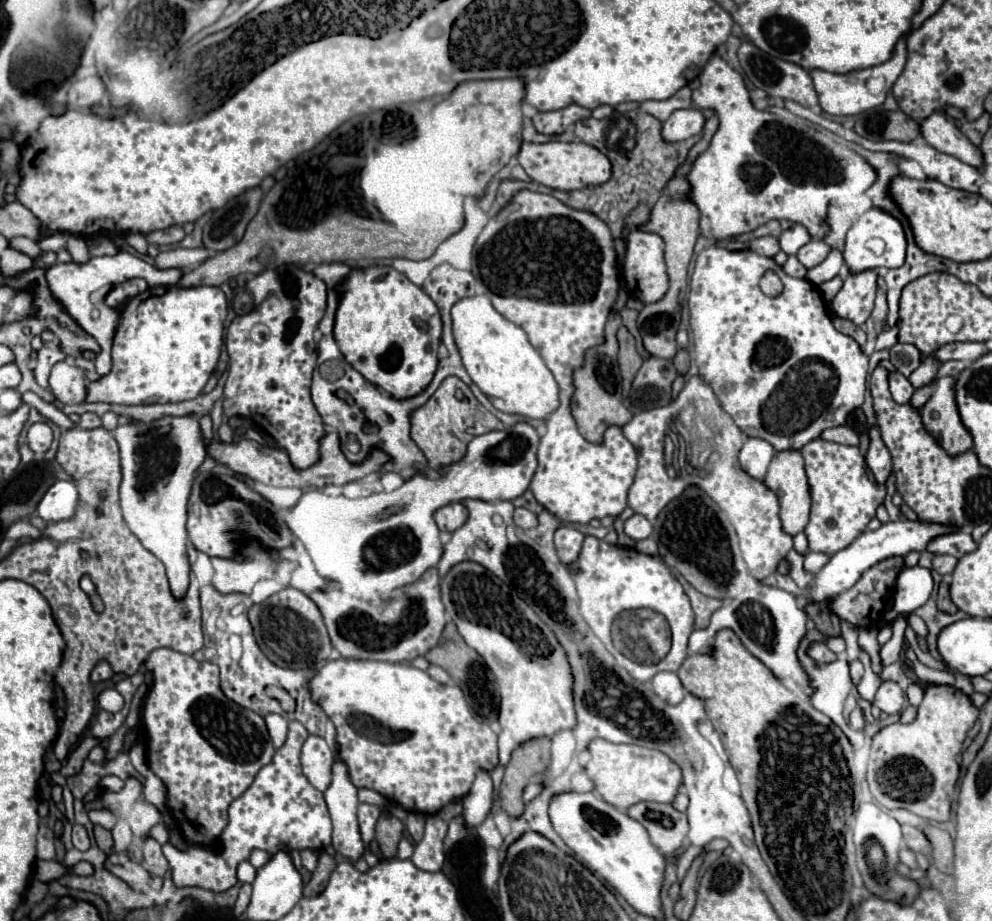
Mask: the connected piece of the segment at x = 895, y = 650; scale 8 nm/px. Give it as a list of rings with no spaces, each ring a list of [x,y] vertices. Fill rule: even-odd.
[[[900,617],[900,619],[892,625],[894,635],[892,635],[892,639],[890,639],[886,645],[882,645],[882,649],[880,649],[882,665],[890,665],[890,663],[894,663],[894,661],[900,659],[900,653],[902,653],[902,647],[904,647],[904,631],[906,631],[906,627],[908,627],[906,617]]]

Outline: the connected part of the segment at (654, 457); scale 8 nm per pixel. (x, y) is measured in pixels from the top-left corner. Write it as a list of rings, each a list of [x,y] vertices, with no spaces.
[[[700,377],[688,379],[678,399],[668,407],[634,415],[634,419],[622,427],[622,433],[636,449],[640,449],[636,477],[628,491],[628,507],[634,513],[654,521],[688,485],[698,485],[726,511],[740,537],[740,549],[752,577],[762,581],[776,571],[778,563],[792,549],[792,537],[782,531],[778,517],[778,497],[762,481],[752,479],[738,467],[742,431]]]

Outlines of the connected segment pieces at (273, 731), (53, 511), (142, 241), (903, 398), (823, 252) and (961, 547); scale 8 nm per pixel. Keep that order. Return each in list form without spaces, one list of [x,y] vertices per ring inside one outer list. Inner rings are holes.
[[[270,713],[264,717],[266,725],[268,725],[268,733],[274,741],[274,747],[282,747],[284,741],[286,741],[286,733],[288,733],[288,721],[282,717],[282,715],[276,715],[276,713]]]
[[[56,481],[44,499],[40,501],[36,513],[44,521],[60,521],[60,519],[72,519],[76,513],[78,503],[78,491],[72,481]]]
[[[129,233],[126,237],[126,243],[133,247],[139,254],[146,255],[148,249],[148,242],[141,233]]]
[[[898,371],[888,373],[888,383],[890,383],[890,393],[892,393],[896,403],[908,403],[910,401],[914,387],[910,385],[910,381],[902,373],[898,373]]]
[[[812,239],[798,251],[796,257],[806,269],[810,269],[810,267],[816,267],[818,263],[822,263],[828,257],[828,253],[830,253],[830,247],[822,239]]]
[[[954,531],[954,533],[946,533],[946,535],[938,535],[936,539],[932,539],[926,547],[930,553],[934,555],[954,555],[956,559],[960,559],[962,555],[970,553],[976,549],[976,543],[972,539],[970,533],[964,531]]]

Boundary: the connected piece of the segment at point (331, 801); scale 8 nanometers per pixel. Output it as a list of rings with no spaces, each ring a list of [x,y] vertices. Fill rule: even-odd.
[[[338,755],[332,773],[334,773],[332,783],[324,791],[334,827],[332,845],[338,851],[338,855],[356,861],[364,853],[364,843],[360,839],[358,819],[356,819],[356,807],[360,805],[358,787],[350,781],[348,767],[344,765],[344,761],[338,759]]]

